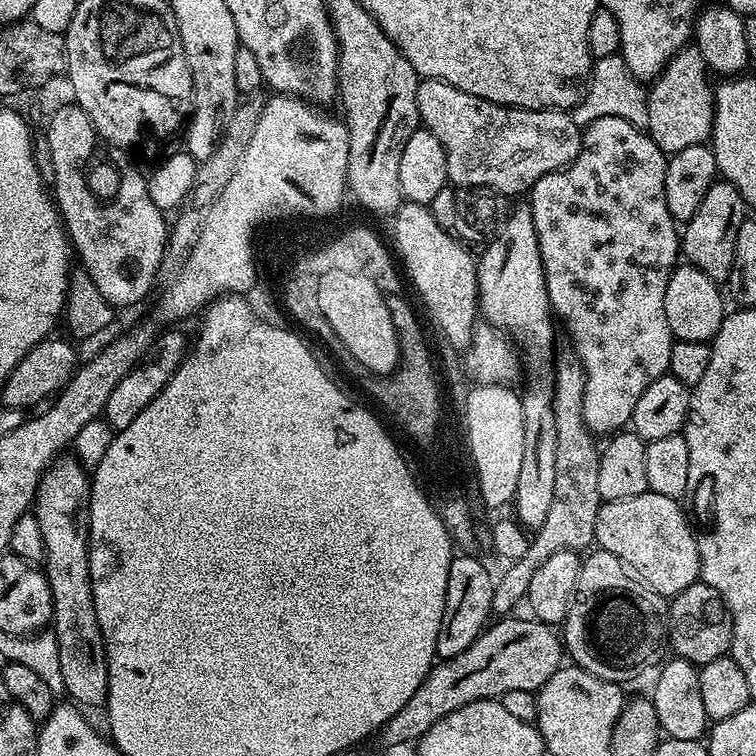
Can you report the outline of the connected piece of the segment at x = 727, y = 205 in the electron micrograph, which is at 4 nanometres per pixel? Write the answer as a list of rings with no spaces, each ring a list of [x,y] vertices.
[[[717,179],[710,186],[710,190],[706,190],[706,198],[702,198],[702,206],[698,206],[698,210],[694,210],[694,218],[690,218],[683,225],[683,259],[694,265],[698,270],[702,270],[702,274],[706,274],[711,280],[717,282],[727,281],[734,262],[734,241],[738,239],[738,226],[742,226],[744,219],[746,219],[746,205],[742,194],[738,194],[735,186],[729,184],[727,180]]]

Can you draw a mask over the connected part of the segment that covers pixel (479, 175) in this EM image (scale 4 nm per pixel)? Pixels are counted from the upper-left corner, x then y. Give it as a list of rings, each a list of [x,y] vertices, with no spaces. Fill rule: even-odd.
[[[421,79],[416,101],[418,102],[418,114],[420,115],[421,125],[428,128],[430,134],[434,134],[434,138],[438,138],[438,142],[442,142],[442,150],[446,154],[448,178],[449,181],[456,186],[466,188],[490,188],[493,192],[505,198],[511,198],[511,196],[518,195],[519,192],[527,193],[538,182],[538,178],[542,178],[551,172],[556,172],[559,168],[564,168],[580,153],[582,128],[576,125],[574,121],[572,121],[571,115],[564,110],[557,110],[555,108],[505,108],[503,104],[495,104],[486,98],[478,98],[474,94],[466,94],[466,90],[458,90],[454,86],[450,86],[441,80],[426,79]]]

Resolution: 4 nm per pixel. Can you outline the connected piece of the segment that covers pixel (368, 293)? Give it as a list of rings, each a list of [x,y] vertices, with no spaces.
[[[325,271],[319,277],[317,292],[322,314],[362,365],[368,367],[374,376],[390,375],[399,368],[398,334],[381,288],[358,271]]]

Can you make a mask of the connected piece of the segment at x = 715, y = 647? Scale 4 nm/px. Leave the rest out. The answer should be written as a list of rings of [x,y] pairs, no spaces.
[[[697,582],[686,586],[682,594],[671,597],[668,606],[668,644],[677,657],[695,666],[714,662],[732,651],[732,619],[722,594],[709,584]]]

